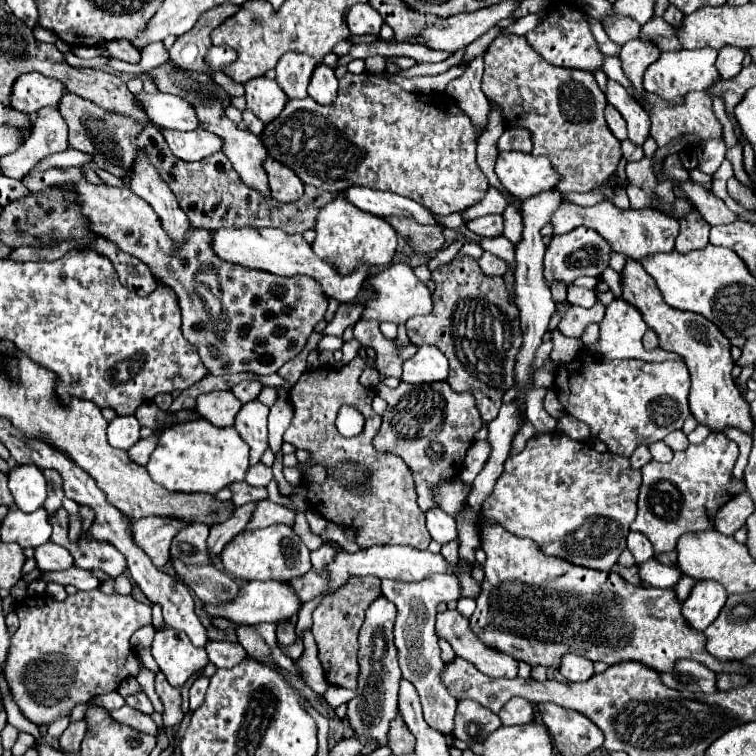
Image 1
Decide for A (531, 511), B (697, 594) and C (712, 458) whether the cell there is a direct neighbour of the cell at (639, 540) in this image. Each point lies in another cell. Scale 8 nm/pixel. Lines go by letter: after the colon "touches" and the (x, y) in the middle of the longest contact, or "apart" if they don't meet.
A: touches (626, 539)
B: apart
C: touches (646, 538)

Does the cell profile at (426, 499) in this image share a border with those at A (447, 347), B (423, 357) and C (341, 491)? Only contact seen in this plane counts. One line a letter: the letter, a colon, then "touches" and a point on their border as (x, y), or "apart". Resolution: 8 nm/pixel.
A: touches (472, 396)
B: touches (423, 383)
C: touches (402, 460)

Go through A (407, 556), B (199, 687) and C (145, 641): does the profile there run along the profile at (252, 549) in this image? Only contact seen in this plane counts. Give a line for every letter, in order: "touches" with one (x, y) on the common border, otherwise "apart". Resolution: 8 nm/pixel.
A: touches (310, 560)
B: apart
C: apart

